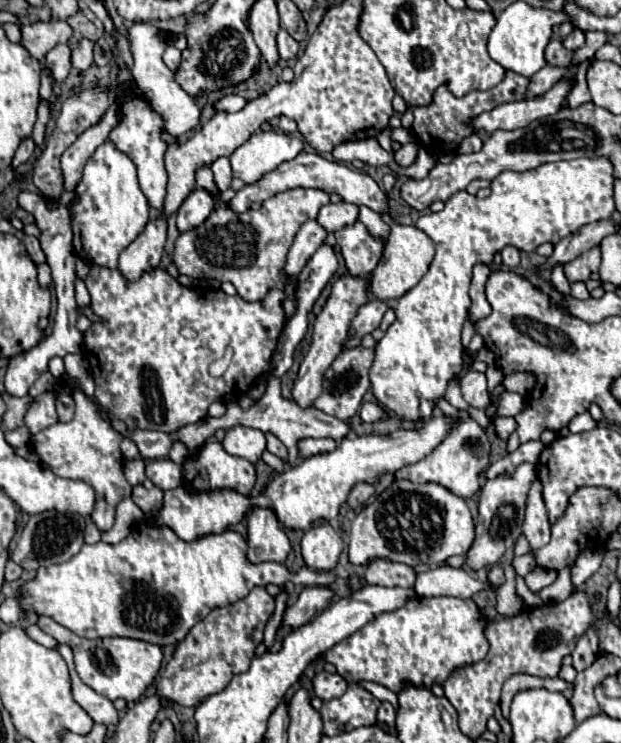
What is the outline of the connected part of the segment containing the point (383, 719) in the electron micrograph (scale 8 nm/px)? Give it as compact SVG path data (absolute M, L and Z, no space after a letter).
M383 701L381 707L379 707L379 711L377 711L377 721L379 721L379 723L385 723L385 725L389 725L389 727L393 727L393 717L395 717L393 705L387 703L387 701Z

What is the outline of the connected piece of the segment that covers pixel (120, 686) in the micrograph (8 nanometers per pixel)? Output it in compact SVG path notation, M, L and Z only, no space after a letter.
M39 617L39 629L47 635L53 635L59 643L67 643L75 655L75 667L79 677L97 693L113 699L125 699L129 703L135 703L145 689L153 683L155 675L159 673L163 653L159 645L149 645L145 641L133 641L123 637L107 637L97 641L85 641L83 637L77 637L73 631L65 629L63 625L57 625L51 617Z

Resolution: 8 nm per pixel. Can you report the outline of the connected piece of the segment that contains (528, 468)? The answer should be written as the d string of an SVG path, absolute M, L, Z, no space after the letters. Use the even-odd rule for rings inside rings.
M521 463L511 477L495 477L487 481L479 495L479 519L475 525L475 543L469 547L465 565L473 571L495 565L507 551L513 549L517 537L521 535L521 521L525 515L525 497L529 485L535 479L535 465Z

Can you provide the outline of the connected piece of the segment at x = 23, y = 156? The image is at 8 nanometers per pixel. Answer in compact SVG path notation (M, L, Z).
M25 139L25 141L19 145L19 149L17 149L15 157L13 157L13 167L19 167L21 163L25 163L25 161L33 155L33 151L35 151L33 141L31 141L31 139Z

